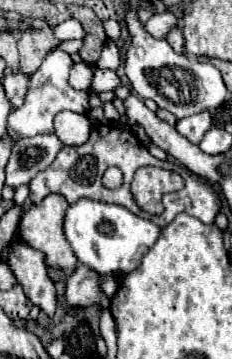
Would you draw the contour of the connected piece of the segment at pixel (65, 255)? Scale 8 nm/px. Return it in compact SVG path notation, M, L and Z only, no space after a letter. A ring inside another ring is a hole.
M59 195L45 197L39 205L29 205L29 209L25 211L25 215L19 221L19 229L21 229L23 241L29 247L45 253L49 267L63 269L65 273L71 273L77 267L77 257L75 257L75 253L73 253L73 249L71 249L71 245L63 233L63 217L65 217L67 207L69 207L69 203Z

